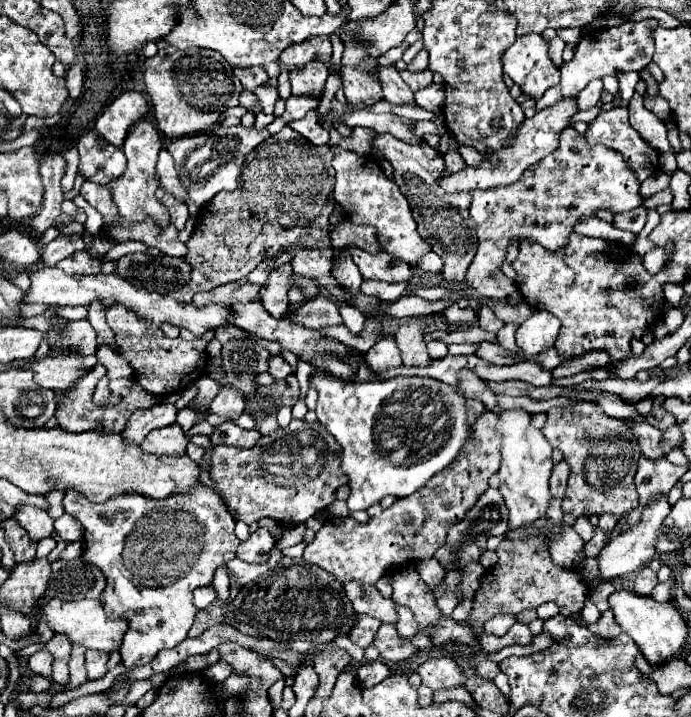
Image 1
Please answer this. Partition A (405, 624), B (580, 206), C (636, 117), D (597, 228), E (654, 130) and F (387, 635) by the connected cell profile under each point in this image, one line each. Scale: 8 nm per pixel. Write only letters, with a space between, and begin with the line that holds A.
A
B
C E
D
F

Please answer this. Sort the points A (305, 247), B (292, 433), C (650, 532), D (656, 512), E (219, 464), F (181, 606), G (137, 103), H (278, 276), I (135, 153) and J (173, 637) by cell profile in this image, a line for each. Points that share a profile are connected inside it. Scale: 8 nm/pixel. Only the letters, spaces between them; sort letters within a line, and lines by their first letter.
A
B E
C D
F J
G
H
I

